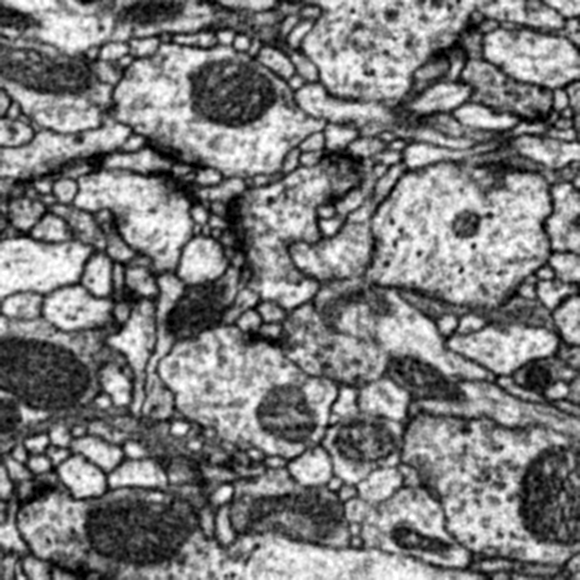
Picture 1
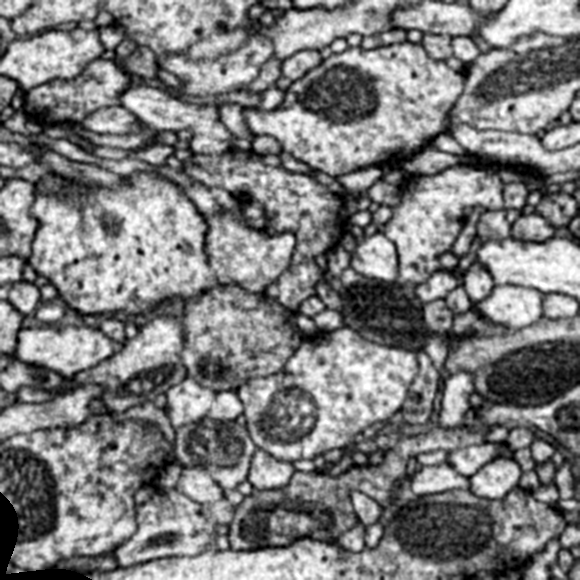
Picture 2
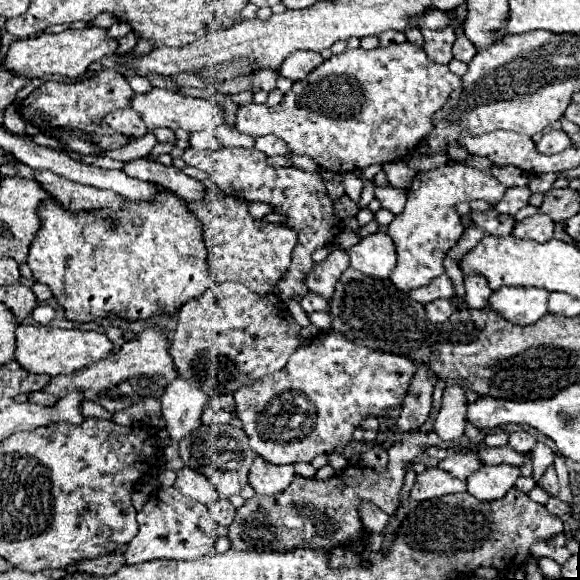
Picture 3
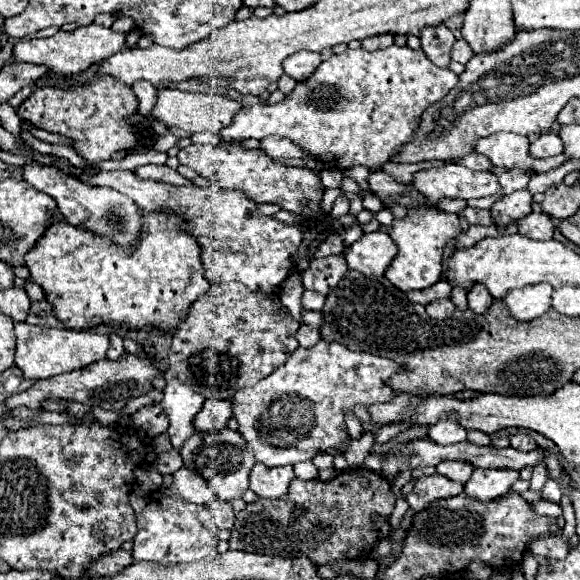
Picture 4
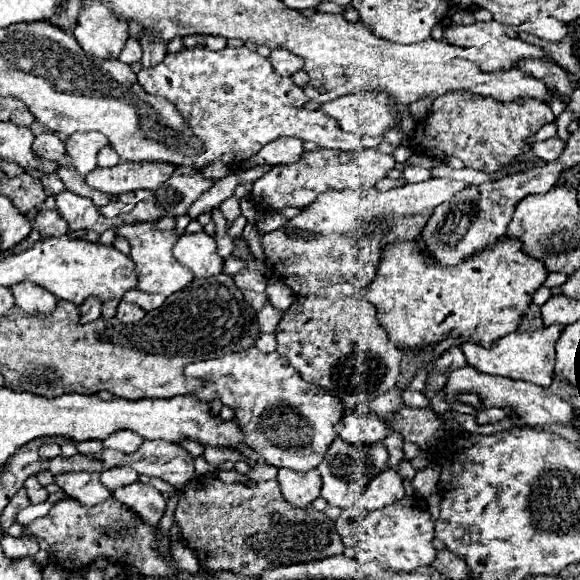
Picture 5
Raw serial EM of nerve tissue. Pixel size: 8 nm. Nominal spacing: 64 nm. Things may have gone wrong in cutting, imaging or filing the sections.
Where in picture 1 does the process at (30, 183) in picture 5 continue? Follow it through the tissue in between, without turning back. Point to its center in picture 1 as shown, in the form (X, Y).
(23, 213)

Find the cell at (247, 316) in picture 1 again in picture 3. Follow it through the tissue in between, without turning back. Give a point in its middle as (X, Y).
(322, 320)

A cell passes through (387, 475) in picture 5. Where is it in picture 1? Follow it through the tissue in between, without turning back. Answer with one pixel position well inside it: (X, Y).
(381, 484)

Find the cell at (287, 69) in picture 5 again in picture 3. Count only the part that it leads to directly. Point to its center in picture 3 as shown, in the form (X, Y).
(302, 63)

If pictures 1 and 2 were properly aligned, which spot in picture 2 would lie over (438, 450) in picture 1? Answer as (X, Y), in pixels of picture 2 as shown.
(141, 450)

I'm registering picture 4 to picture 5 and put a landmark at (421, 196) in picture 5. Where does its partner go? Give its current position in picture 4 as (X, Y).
(149, 192)

